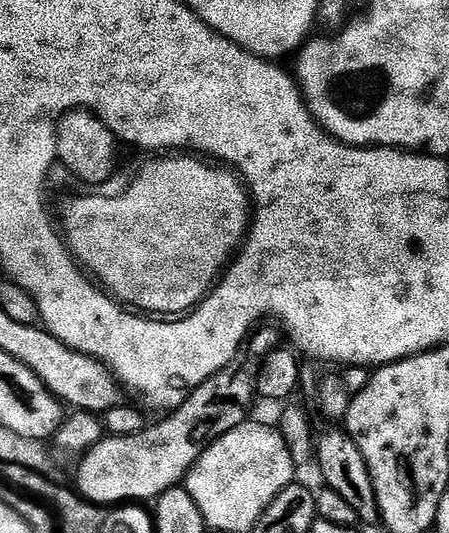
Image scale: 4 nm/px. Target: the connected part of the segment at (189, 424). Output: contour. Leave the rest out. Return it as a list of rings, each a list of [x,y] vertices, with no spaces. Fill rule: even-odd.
[[[228,364],[220,374],[213,374],[209,380],[194,387],[185,401],[168,413],[171,415],[164,422],[159,422],[156,426],[148,425],[145,430],[133,435],[104,437],[102,442],[97,443],[94,448],[78,459],[78,493],[92,504],[127,504],[132,500],[143,500],[139,498],[155,500],[165,491],[178,487],[186,479],[187,473],[199,459],[200,454],[210,448],[216,438],[225,436],[225,432],[233,432],[233,428],[248,421],[252,402],[257,397],[256,382],[257,374],[254,369]]]

